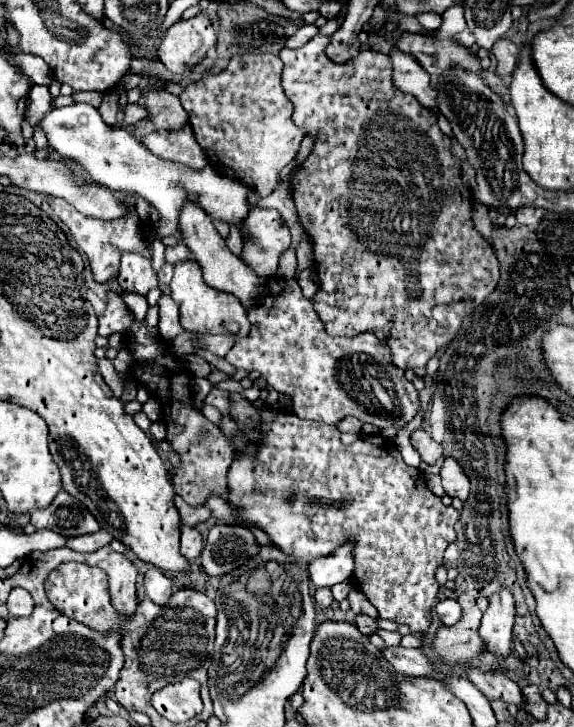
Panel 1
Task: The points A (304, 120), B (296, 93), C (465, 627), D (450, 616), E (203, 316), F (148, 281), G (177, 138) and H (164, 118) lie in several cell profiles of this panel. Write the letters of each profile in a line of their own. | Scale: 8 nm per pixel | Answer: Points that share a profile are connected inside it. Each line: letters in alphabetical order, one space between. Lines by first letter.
A B
C
D
E
F
G
H

